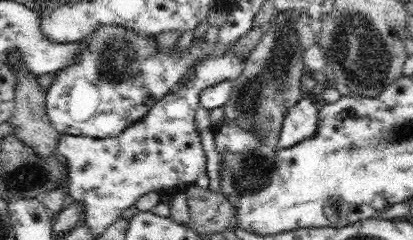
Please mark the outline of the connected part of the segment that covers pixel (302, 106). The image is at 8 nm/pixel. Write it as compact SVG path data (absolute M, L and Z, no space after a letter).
M303 98L285 114L277 146L291 148L301 140L312 137L318 127L319 110L312 99Z

